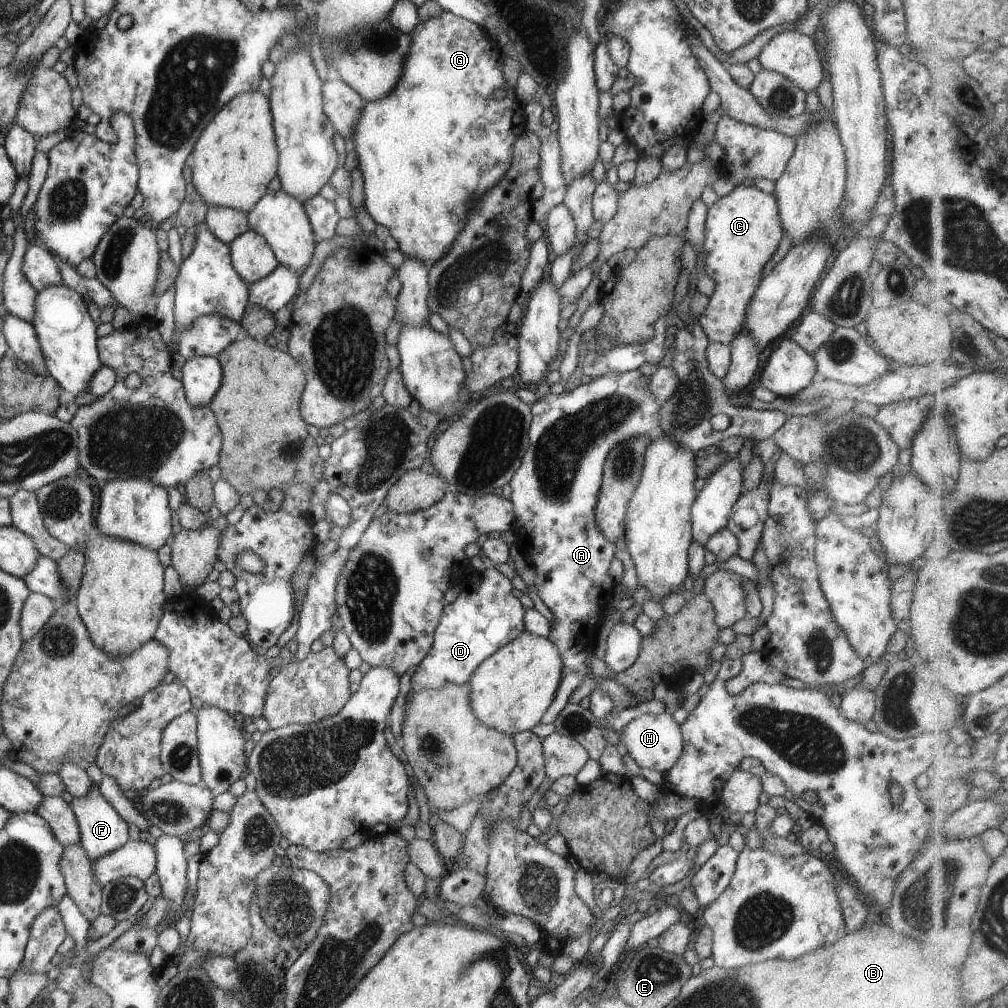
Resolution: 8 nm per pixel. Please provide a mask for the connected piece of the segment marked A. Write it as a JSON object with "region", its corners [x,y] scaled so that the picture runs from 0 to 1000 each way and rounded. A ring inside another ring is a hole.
{"region":[[[628,366],[622,369],[616,370],[600,370],[592,375],[587,375],[582,381],[573,382],[568,387],[556,391],[543,390],[540,394],[534,394],[532,398],[526,402],[526,410],[528,411],[526,422],[524,425],[524,441],[523,446],[519,449],[516,461],[509,469],[507,476],[504,478],[507,483],[506,497],[510,506],[509,523],[507,524],[512,530],[515,543],[521,546],[525,551],[525,560],[531,566],[531,574],[529,581],[534,589],[534,592],[538,595],[539,599],[549,609],[547,625],[544,629],[544,634],[551,640],[553,647],[557,654],[557,673],[550,687],[547,696],[543,704],[539,707],[535,717],[547,718],[550,710],[561,700],[563,692],[574,681],[574,677],[579,675],[580,671],[585,669],[584,655],[586,651],[589,651],[588,641],[590,641],[590,629],[592,622],[601,613],[600,608],[608,595],[608,577],[607,573],[604,573],[602,569],[604,559],[608,554],[608,550],[611,548],[610,541],[603,537],[598,529],[594,526],[589,513],[589,502],[592,498],[592,493],[595,485],[595,478],[597,475],[597,464],[604,450],[605,445],[615,439],[618,437],[622,437],[626,434],[637,434],[640,432],[648,432],[653,429],[653,421],[655,420],[655,406],[656,400],[647,394],[646,388],[643,386],[643,375],[636,372],[636,369],[632,366]]]}

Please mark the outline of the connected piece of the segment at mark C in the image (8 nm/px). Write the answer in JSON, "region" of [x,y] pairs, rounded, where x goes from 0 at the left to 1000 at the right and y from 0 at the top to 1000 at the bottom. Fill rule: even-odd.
{"region":[[[742,182],[731,183],[721,193],[713,195],[700,206],[698,237],[693,260],[698,272],[709,281],[708,289],[702,296],[700,306],[692,313],[692,320],[703,339],[723,341],[737,327],[738,310],[741,301],[755,278],[757,263],[771,248],[777,228],[773,218],[771,201],[765,191],[758,191]]]}

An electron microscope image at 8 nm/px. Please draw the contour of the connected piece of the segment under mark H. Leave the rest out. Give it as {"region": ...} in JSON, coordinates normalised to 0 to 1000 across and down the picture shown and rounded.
{"region":[[[660,706],[651,709],[637,708],[628,712],[618,721],[617,734],[620,747],[630,754],[633,761],[651,764],[658,768],[668,760],[678,741],[674,720],[668,715],[668,711]]]}

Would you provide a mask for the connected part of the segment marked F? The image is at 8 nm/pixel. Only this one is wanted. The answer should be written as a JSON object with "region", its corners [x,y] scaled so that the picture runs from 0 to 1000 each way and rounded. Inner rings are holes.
{"region":[[[91,776],[88,786],[84,790],[72,791],[68,798],[77,817],[79,833],[77,837],[85,845],[89,855],[110,846],[111,843],[119,842],[127,834],[125,815],[104,794],[104,791],[98,786],[96,778]]]}

